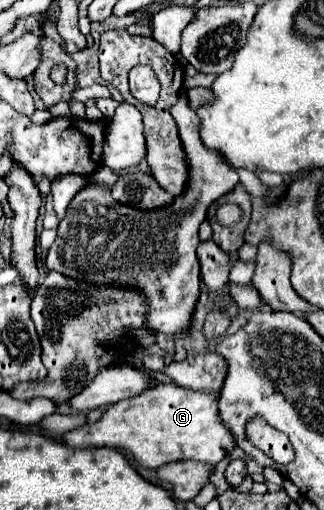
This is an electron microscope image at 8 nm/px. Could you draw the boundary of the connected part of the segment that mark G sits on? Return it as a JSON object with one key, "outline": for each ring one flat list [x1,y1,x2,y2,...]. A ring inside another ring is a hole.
{"outline":[[160,383,154,389,140,393,140,397,130,397,110,405,96,423,72,429,64,433,60,441,74,449,112,447,126,451,144,469,158,469,166,463,186,459,214,465,234,449,232,433,220,423,216,397,174,383]]}

